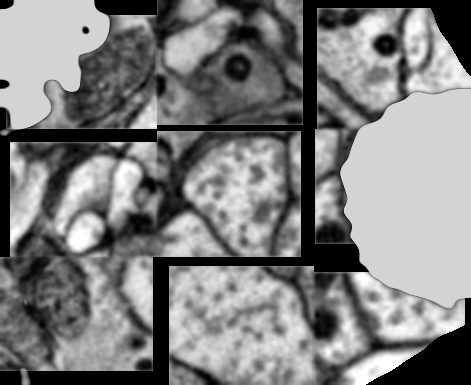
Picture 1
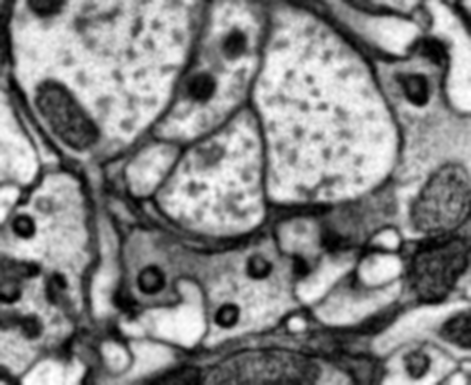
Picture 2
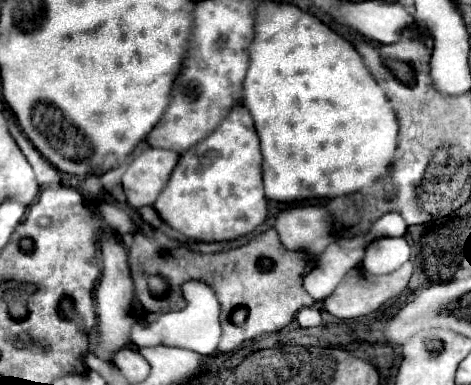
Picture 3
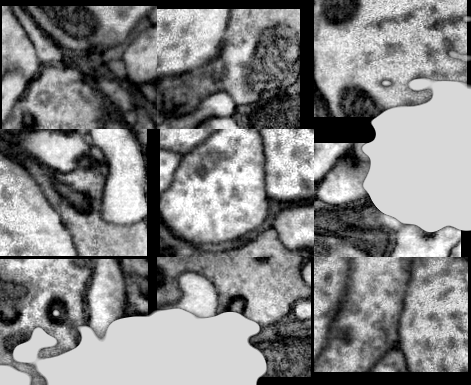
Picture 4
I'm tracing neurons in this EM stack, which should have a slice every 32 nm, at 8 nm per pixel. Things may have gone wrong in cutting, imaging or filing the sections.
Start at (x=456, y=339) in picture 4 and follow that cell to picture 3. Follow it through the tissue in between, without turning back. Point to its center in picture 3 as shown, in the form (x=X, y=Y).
(x=326, y=127)

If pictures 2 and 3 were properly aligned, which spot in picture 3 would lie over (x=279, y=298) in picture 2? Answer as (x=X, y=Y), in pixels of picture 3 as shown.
(x=289, y=293)

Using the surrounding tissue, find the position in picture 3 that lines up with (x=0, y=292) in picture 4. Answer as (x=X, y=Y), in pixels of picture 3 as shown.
(x=9, y=290)

